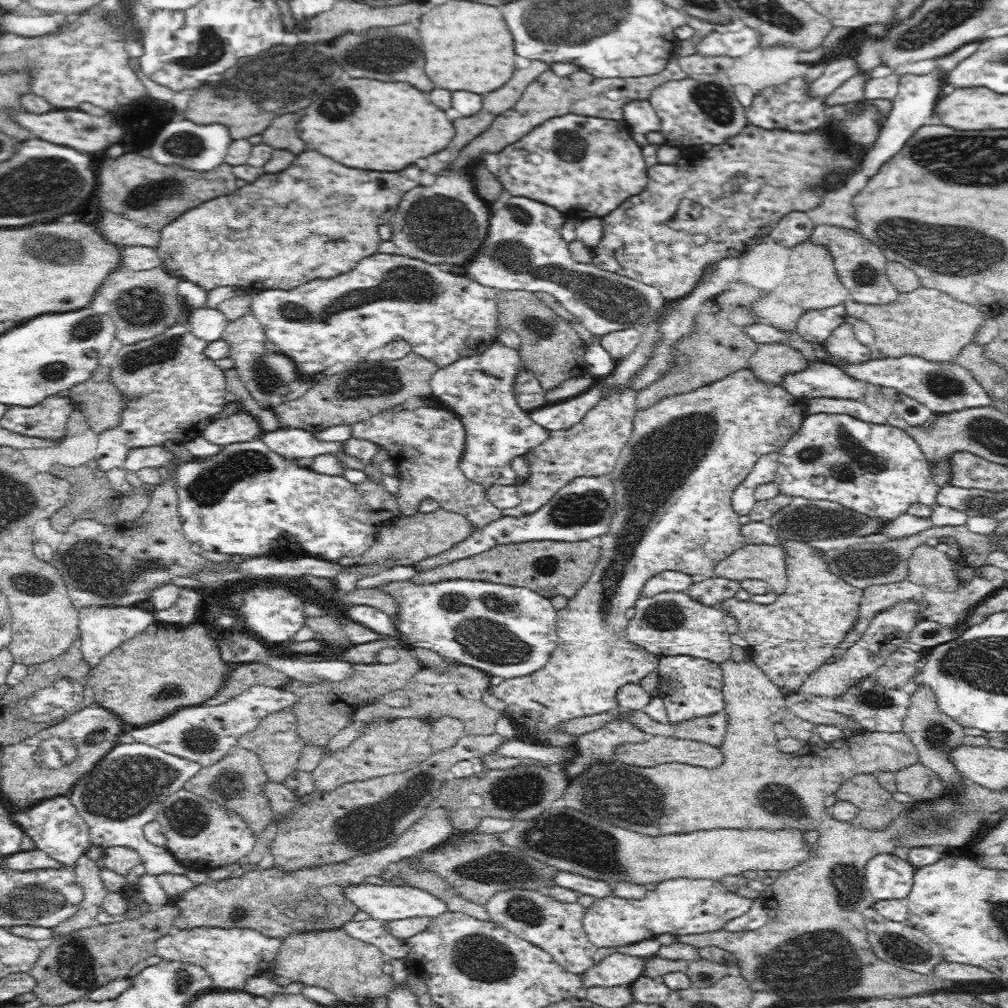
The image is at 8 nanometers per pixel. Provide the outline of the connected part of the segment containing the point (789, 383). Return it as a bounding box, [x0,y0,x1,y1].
[784,362,868,400]

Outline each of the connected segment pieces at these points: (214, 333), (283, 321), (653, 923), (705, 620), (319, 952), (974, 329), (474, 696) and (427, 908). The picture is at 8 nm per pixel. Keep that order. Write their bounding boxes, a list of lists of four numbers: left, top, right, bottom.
[[187,307,229,344],[250,253,500,378],[581,877,752,953],[625,591,732,664],[271,927,392,1006],[844,286,989,362],[353,665,502,736],[340,883,447,922]]

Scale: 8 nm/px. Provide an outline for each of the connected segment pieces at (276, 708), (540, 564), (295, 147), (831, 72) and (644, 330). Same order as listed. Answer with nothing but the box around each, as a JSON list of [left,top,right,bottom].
[[128,686,298,767],[411,540,600,599],[261,113,304,152],[811,56,858,96],[502,320,660,517]]

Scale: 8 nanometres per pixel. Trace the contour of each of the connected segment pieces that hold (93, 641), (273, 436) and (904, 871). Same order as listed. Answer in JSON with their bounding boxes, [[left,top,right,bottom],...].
[[77,605,155,668],[262,428,343,458],[865,853,914,901]]

